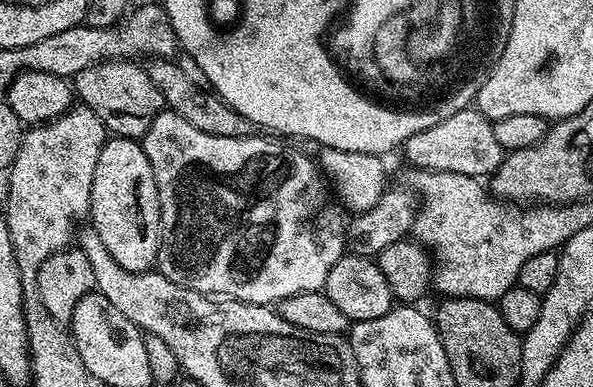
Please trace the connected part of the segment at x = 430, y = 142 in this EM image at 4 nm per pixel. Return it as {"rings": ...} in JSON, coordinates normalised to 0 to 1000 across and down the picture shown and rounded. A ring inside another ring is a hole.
{"rings":[[[801,276],[776,282],[759,297],[759,307],[745,307],[745,318],[732,318],[732,328],[705,339],[705,349],[691,349],[691,359],[685,359],[678,377],[680,395],[690,429],[703,437],[759,442],[804,463],[828,460],[853,403],[847,370],[840,370],[833,351],[830,315]]]}

